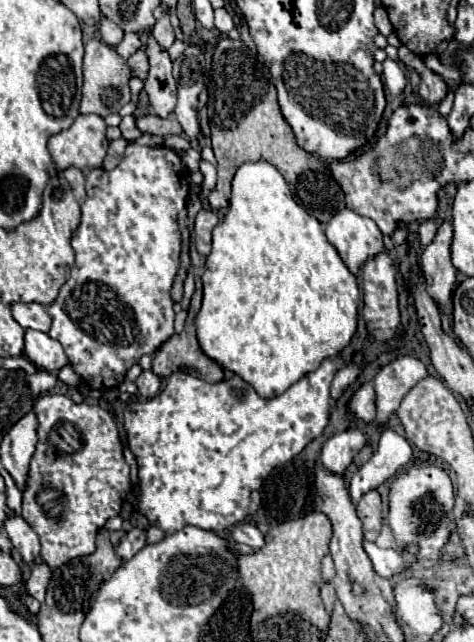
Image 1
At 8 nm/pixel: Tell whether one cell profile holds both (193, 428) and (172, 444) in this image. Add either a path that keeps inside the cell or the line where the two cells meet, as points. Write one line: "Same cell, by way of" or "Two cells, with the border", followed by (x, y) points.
Same cell, by way of (190, 417), (182, 419), (185, 439)

